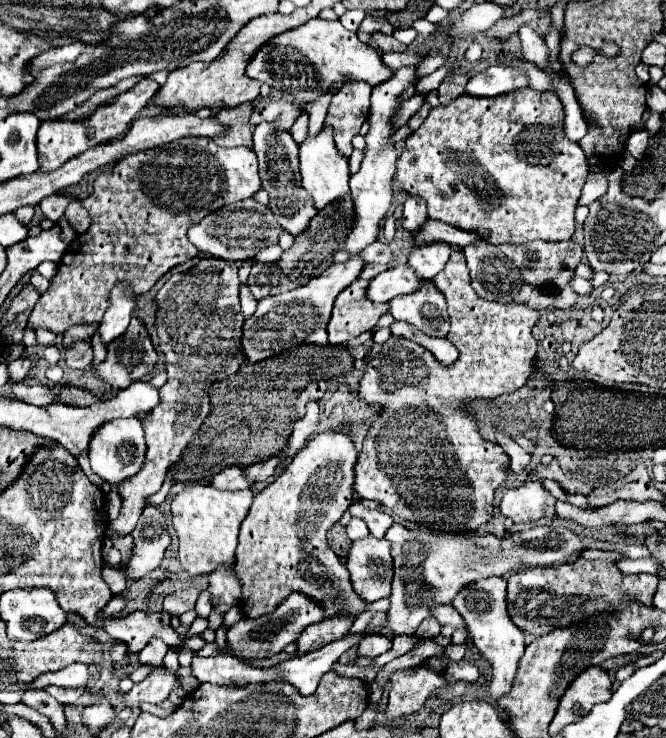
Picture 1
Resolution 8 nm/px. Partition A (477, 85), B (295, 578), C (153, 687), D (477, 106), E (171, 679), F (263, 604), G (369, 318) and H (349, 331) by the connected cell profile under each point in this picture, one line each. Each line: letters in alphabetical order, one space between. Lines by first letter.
A
B F
C E
D
G H

